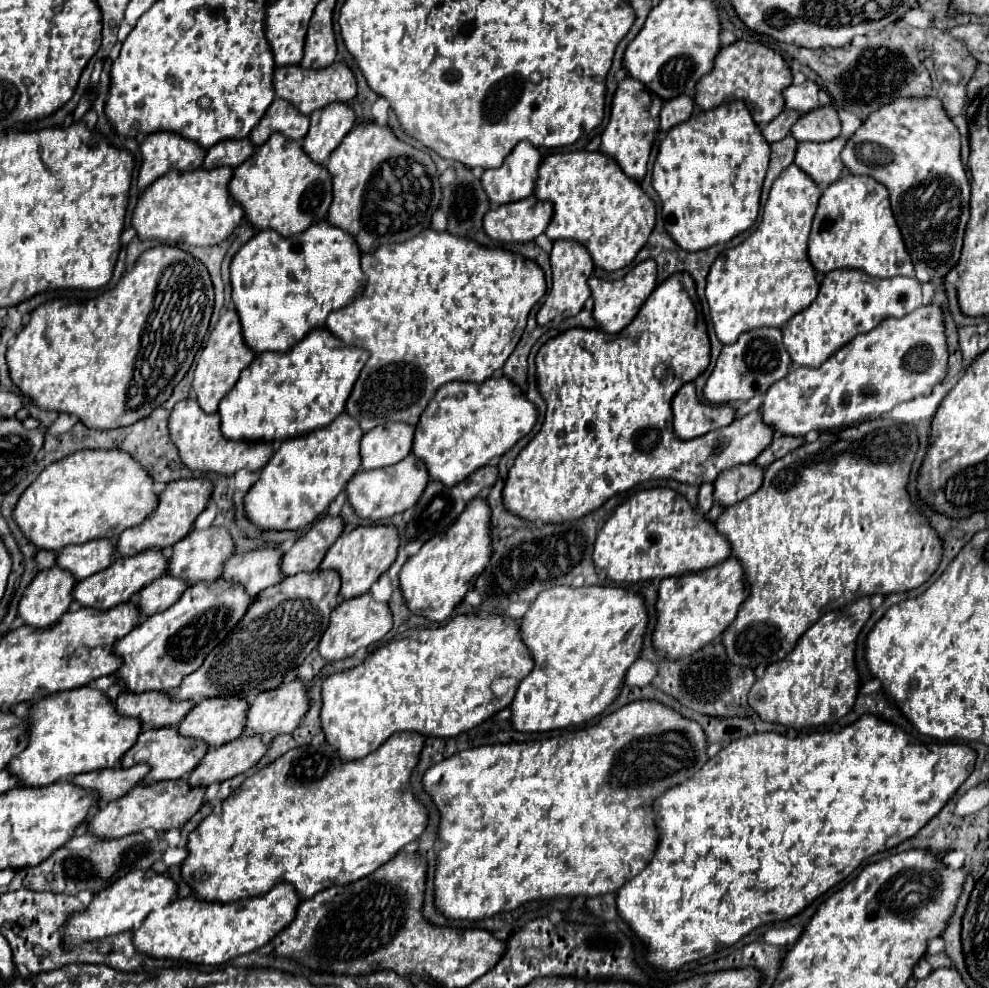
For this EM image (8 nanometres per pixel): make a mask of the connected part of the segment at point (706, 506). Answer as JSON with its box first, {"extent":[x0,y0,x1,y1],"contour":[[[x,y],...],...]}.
{"extent":[698,483,714,513],"contour":[[[704,483],[704,485],[700,487],[698,507],[700,507],[702,513],[708,513],[712,505],[714,505],[714,485],[712,485],[712,483]]]}

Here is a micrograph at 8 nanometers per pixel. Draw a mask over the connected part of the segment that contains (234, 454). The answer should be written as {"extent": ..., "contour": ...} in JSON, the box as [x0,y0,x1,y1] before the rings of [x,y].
{"extent":[170,399,274,475],"contour":[[[184,399],[176,403],[170,415],[170,437],[180,451],[180,459],[192,471],[212,471],[222,475],[234,475],[240,469],[258,471],[270,459],[274,443],[248,443],[248,441],[230,441],[220,431],[220,415],[204,413],[196,399]]]}

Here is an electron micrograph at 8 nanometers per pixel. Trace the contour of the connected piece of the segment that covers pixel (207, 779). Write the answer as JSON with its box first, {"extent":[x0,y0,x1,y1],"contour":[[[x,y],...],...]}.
{"extent":[188,735,268,787],"contour":[[[242,735],[216,751],[208,751],[200,765],[190,773],[188,783],[192,787],[208,787],[214,781],[232,779],[254,767],[264,751],[268,751],[268,743],[264,743],[262,737]]]}

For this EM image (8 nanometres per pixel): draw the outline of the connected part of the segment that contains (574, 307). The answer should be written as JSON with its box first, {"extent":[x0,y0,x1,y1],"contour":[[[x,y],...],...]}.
{"extent":[536,239,594,325],"contour":[[[564,239],[564,241],[554,243],[554,247],[550,251],[550,265],[552,265],[552,271],[554,271],[552,273],[552,291],[546,297],[544,305],[540,307],[540,311],[536,315],[540,325],[546,325],[548,321],[552,321],[558,315],[572,317],[572,315],[580,313],[586,299],[590,297],[588,279],[594,271],[594,263],[592,263],[592,257],[574,239]]]}

